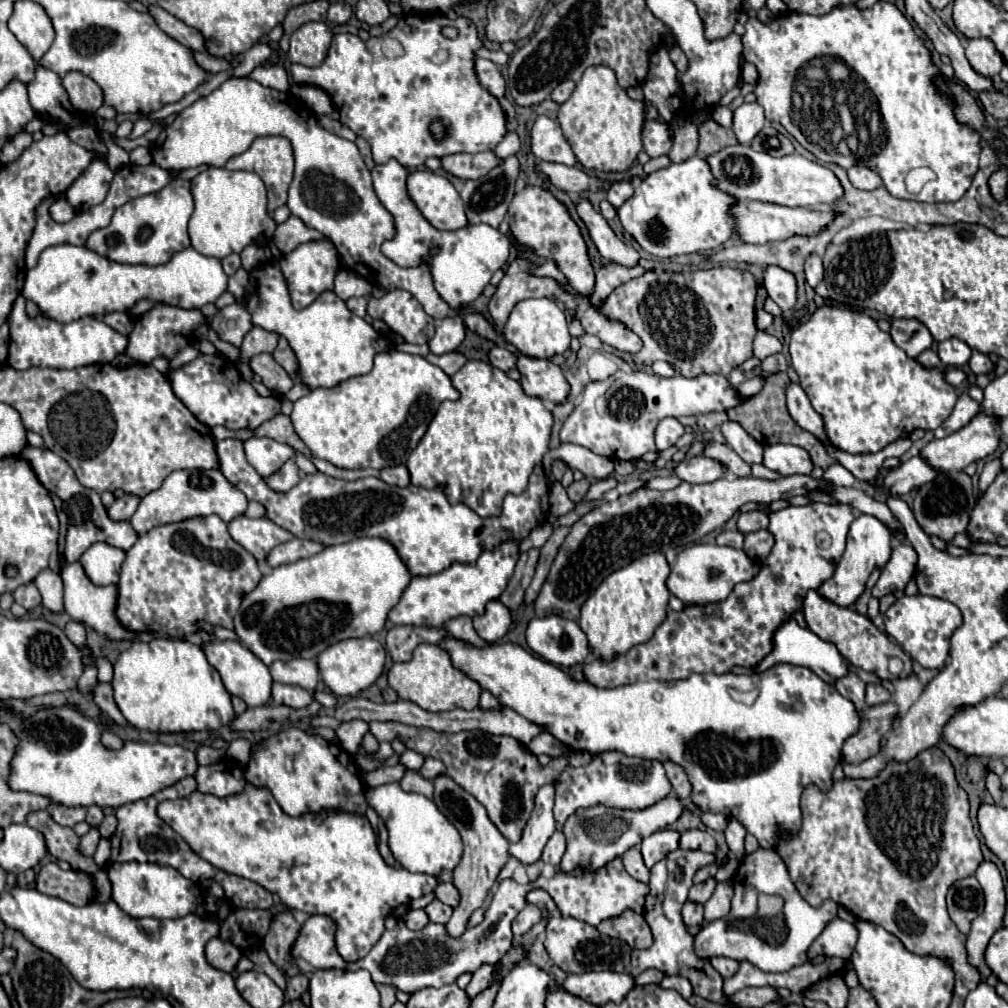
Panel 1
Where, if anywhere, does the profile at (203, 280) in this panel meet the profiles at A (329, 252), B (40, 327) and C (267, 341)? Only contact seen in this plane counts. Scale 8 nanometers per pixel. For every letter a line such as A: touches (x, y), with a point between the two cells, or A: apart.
A: apart
B: touches (70, 320)
C: apart

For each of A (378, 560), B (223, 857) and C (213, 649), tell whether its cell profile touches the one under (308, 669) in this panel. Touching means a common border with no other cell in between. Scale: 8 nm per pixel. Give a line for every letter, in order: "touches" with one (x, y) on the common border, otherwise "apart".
A: touches (292, 658)
B: apart
C: touches (271, 674)

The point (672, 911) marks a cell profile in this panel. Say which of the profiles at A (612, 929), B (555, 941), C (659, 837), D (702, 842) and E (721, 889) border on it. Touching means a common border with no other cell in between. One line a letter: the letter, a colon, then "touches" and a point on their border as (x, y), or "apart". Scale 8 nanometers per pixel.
A: touches (651, 934)
B: touches (630, 961)
C: touches (665, 856)
D: touches (696, 848)
E: apart

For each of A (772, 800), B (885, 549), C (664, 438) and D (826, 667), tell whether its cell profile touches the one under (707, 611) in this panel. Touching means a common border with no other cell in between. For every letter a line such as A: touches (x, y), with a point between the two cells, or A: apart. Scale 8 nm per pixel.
A: touches (655, 680)
B: touches (841, 555)
C: apart
D: touches (771, 641)

